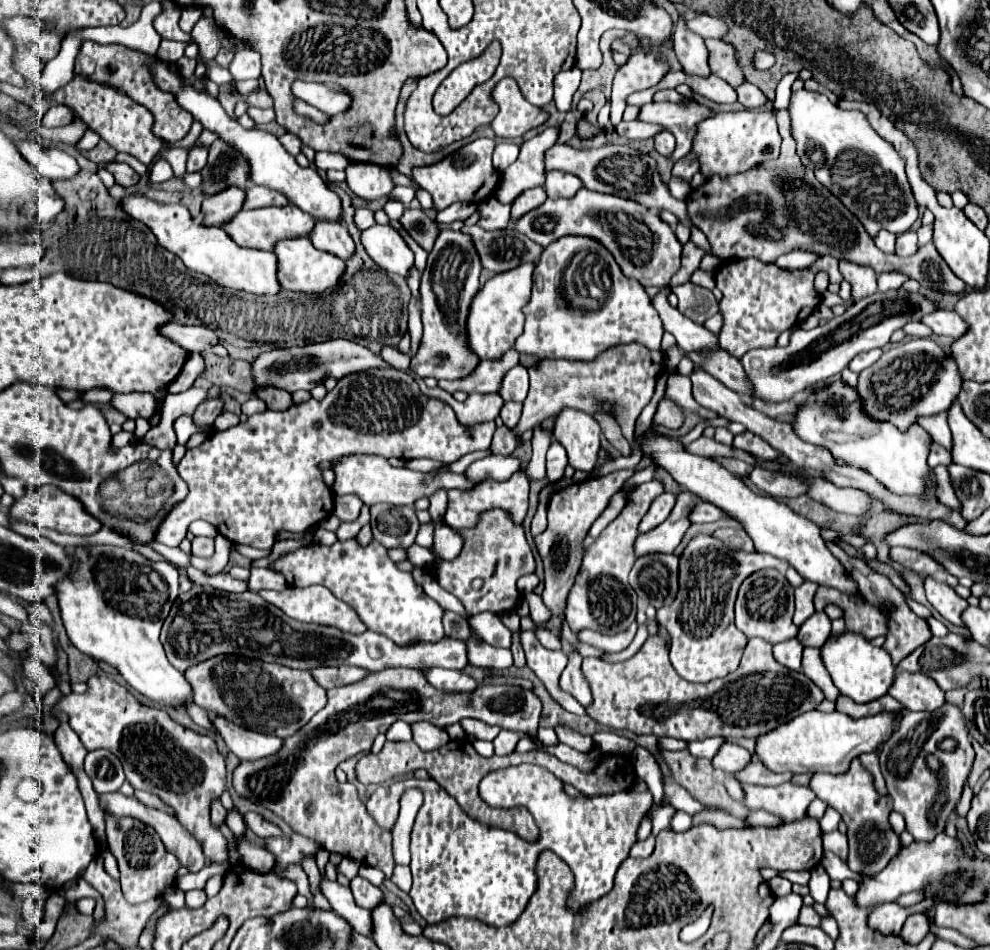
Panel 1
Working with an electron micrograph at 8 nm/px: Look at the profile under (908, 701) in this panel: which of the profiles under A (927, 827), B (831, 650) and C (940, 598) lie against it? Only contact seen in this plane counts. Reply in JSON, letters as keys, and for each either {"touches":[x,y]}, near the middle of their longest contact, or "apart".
{"A":{"touches":[926,710]},"B":{"touches":[892,681]},"C":"apart"}

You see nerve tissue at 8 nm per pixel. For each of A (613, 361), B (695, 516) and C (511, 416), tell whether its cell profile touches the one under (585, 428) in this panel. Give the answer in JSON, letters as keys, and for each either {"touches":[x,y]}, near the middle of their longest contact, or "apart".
{"A":{"touches":[574,408]},"B":"apart","C":"apart"}

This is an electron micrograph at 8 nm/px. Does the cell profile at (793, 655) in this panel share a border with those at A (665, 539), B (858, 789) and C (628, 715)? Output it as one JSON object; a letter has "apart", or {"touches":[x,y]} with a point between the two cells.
{"A":"apart","B":"apart","C":{"touches":[782,664]}}

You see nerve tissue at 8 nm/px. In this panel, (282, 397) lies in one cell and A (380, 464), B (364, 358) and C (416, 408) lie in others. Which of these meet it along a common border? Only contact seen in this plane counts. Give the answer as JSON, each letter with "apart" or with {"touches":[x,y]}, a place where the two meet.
{"A":"apart","B":{"touches":[273,386]},"C":{"touches":[280,410]}}

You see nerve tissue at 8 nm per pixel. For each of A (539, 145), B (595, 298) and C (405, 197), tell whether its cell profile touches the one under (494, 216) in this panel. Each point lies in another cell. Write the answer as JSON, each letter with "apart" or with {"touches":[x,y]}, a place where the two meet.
{"A":{"touches":[501,201]},"B":"apart","C":"apart"}

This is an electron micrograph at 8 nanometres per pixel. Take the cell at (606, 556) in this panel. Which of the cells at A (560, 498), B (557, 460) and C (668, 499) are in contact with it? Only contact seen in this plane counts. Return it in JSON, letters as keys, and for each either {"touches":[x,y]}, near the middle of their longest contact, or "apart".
{"A":{"touches":[574,582]},"B":"apart","C":{"touches":[648,510]}}

